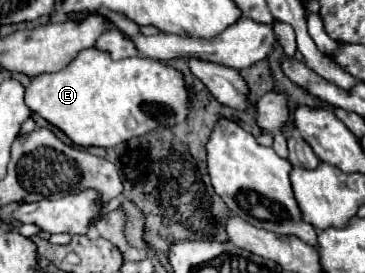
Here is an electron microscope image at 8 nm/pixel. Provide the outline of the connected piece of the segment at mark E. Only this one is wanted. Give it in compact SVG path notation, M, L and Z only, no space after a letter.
M81 50L63 70L41 74L25 88L25 104L29 110L55 128L63 130L73 144L111 148L147 134L157 126L173 126L183 122L189 112L189 88L183 76L159 60L135 56L111 60L101 50Z

